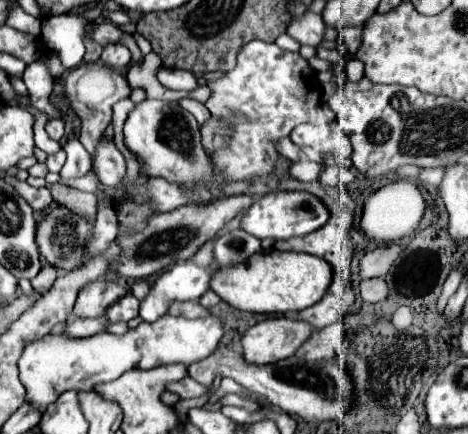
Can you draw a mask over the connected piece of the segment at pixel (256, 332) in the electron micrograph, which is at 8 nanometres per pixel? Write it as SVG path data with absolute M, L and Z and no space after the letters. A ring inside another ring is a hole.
M288 316L268 318L268 320L258 322L246 330L246 334L240 340L242 342L242 354L250 364L274 364L282 358L294 356L298 346L302 346L312 336L312 332L314 330L310 324L304 324L296 318L288 318Z

